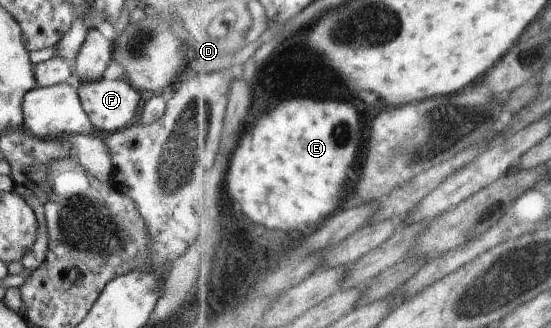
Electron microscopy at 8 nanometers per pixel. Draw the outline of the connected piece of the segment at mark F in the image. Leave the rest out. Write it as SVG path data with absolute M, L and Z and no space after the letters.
M104 77L94 81L82 80L75 88L82 111L92 128L102 134L108 134L132 125L137 121L139 106L143 96L131 85L128 85L124 78L108 80Z

